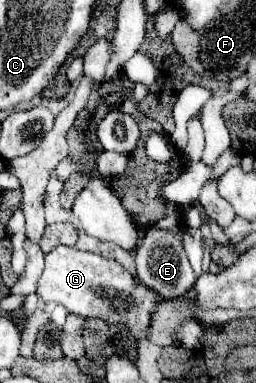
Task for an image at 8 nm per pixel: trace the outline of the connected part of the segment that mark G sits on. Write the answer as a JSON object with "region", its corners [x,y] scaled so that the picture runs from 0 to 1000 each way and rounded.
{"region":[[[234,640],[180,666],[180,697],[148,734],[148,775],[164,775],[180,791],[234,791],[297,822],[500,849],[531,885],[563,885],[555,854],[586,843],[586,817],[625,781],[594,755],[531,739],[516,718],[453,681],[406,681],[375,661],[305,655],[258,640]]]}

